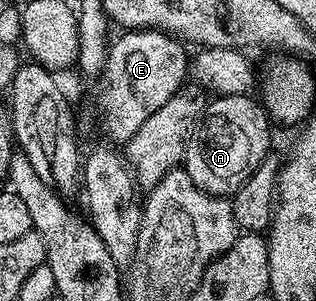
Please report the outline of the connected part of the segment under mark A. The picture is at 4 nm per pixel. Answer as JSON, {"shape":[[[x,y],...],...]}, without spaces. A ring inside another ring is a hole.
{"shape":[[[251,94],[222,95],[213,98],[213,103],[209,102],[205,106],[204,114],[196,122],[196,128],[192,130],[192,135],[188,138],[188,148],[184,150],[182,164],[182,170],[190,177],[190,181],[194,181],[194,185],[198,185],[198,189],[211,195],[231,197],[265,162],[268,146],[272,143],[271,129],[273,128],[270,126],[268,112],[255,98],[254,100],[252,98]]]}

